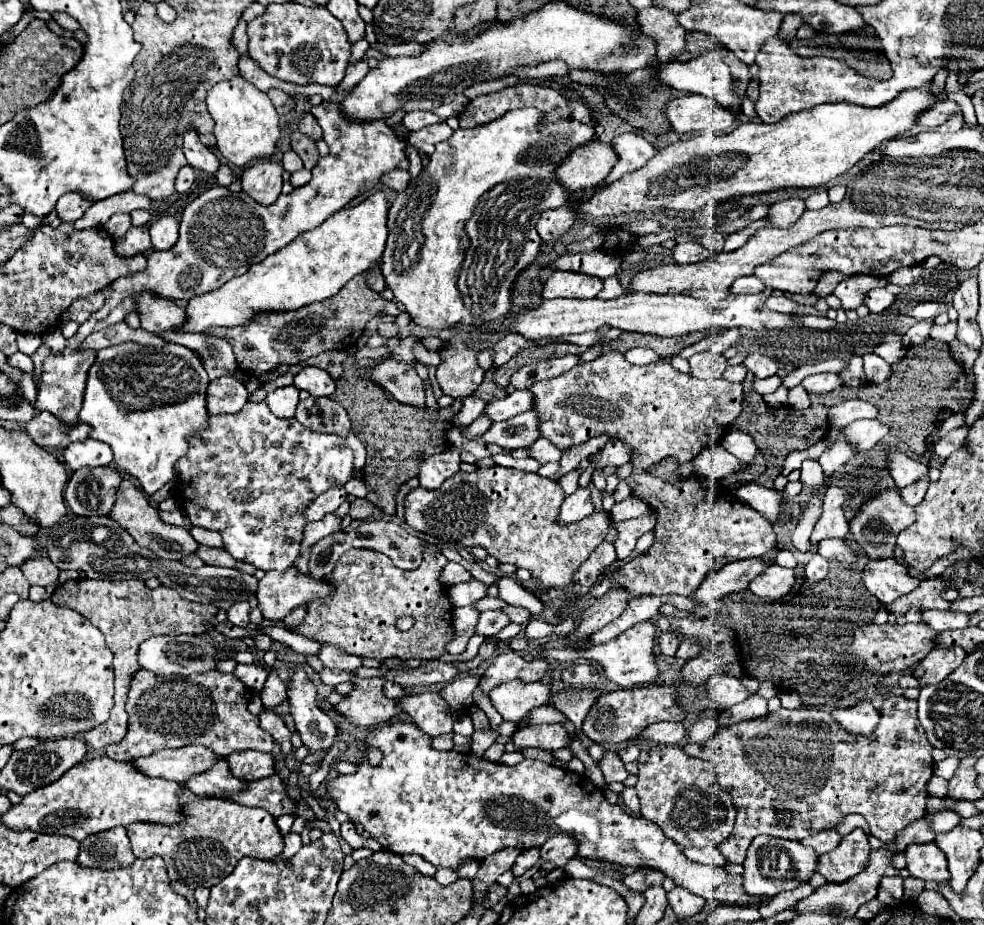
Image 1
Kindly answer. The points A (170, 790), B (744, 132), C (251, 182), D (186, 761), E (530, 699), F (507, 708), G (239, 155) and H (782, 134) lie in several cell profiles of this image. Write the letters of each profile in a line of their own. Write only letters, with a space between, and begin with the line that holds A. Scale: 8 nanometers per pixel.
A
B H
C
D
E F
G

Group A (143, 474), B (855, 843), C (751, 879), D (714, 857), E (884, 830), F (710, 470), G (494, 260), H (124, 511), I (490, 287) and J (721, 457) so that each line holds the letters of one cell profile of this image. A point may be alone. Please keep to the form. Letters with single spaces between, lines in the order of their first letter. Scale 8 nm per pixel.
A
B
C
D
E
F J
G I
H

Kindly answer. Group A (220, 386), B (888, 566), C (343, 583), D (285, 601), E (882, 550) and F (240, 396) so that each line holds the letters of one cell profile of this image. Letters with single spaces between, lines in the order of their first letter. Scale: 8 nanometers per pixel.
A F
B
C
D
E

